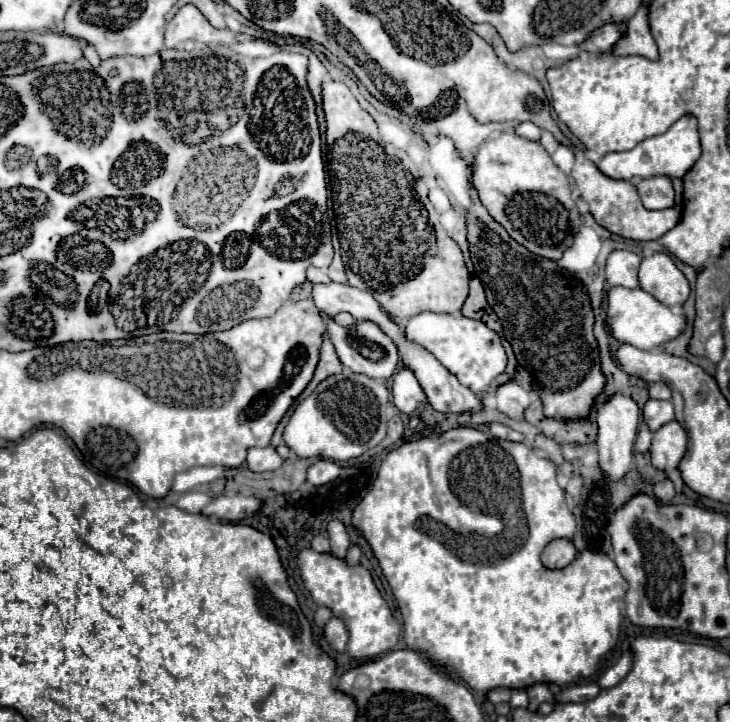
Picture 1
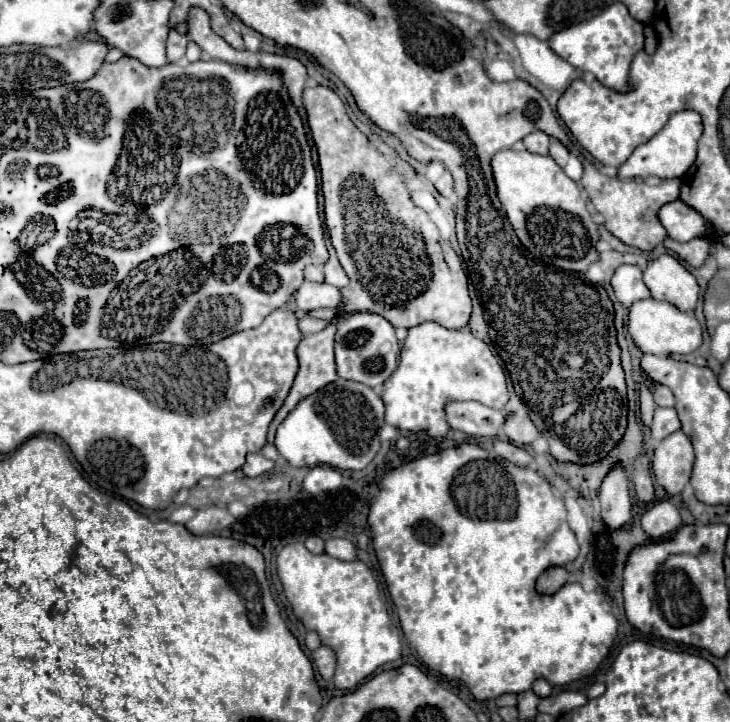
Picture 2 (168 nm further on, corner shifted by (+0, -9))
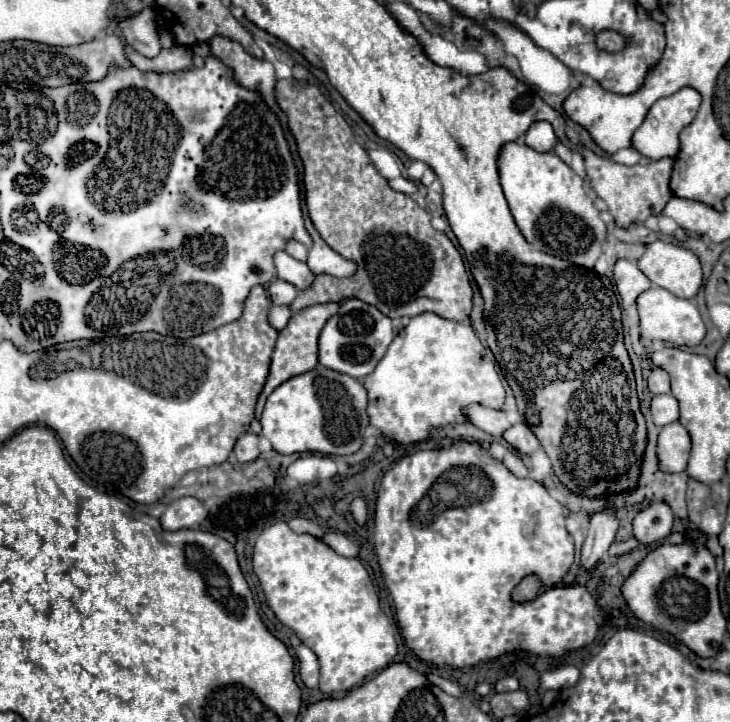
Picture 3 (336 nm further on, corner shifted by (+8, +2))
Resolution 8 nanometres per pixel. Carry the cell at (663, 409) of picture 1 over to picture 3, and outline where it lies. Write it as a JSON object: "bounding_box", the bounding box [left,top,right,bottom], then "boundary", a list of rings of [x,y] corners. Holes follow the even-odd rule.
{"bounding_box":[652,393,680,427],"boundary":[[[666,393],[666,395],[656,395],[652,399],[652,419],[658,427],[664,427],[668,423],[678,421],[680,413],[678,413],[678,401],[674,395]]]}

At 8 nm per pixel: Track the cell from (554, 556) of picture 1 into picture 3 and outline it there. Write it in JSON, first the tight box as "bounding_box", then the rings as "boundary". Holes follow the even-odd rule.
{"bounding_box":[512,575,542,603],"boundary":[[[528,575],[522,579],[522,583],[512,591],[512,601],[516,603],[526,603],[526,601],[532,601],[538,597],[542,589],[542,583],[534,577],[534,575]]]}

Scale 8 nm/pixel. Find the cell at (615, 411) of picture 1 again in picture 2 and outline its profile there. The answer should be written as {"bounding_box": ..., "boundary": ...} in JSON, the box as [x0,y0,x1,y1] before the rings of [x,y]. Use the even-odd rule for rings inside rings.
{"bounding_box":[600,462,630,528],"boundary":[[[618,462],[602,480],[600,486],[600,504],[602,518],[606,526],[620,528],[630,520],[630,490],[628,490],[628,474],[622,462]]]}

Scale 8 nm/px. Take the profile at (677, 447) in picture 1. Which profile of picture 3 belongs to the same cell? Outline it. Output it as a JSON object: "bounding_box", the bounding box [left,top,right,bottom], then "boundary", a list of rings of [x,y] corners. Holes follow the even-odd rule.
{"bounding_box":[658,423,690,473],"boundary":[[[670,423],[662,427],[658,437],[660,467],[668,473],[680,473],[686,469],[690,455],[690,435],[682,423]]]}

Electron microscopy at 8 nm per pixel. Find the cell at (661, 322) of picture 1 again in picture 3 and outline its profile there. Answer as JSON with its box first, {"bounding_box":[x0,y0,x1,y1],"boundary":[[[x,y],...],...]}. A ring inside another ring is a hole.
{"bounding_box":[638,287,706,347],"boundary":[[[650,287],[648,291],[644,291],[638,297],[638,313],[640,313],[642,337],[646,337],[646,339],[666,341],[676,347],[682,347],[682,345],[696,347],[696,345],[700,345],[700,341],[706,335],[706,325],[700,317],[698,307],[690,299],[676,297],[674,293],[670,293],[668,289],[662,289],[662,287]]]}

